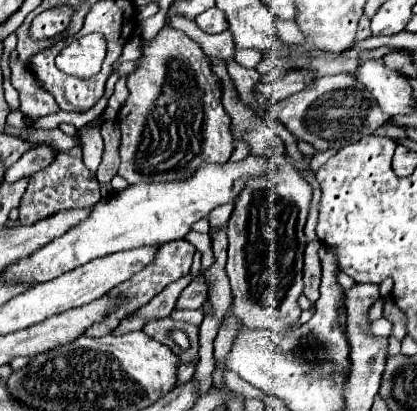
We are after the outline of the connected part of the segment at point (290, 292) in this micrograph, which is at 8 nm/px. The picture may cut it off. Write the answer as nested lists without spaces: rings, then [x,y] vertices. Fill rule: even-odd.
[[[220,61],[212,63],[218,75],[224,95],[222,103],[231,118],[231,132],[235,140],[250,145],[250,151],[264,155],[272,163],[272,171],[266,177],[250,181],[234,207],[228,221],[228,263],[226,271],[232,279],[232,307],[230,315],[242,321],[250,329],[272,329],[274,333],[286,333],[300,317],[302,309],[298,297],[304,291],[302,265],[304,265],[304,223],[308,217],[312,187],[286,159],[284,143],[266,126],[264,119],[248,109],[242,101],[234,101],[233,80]]]

